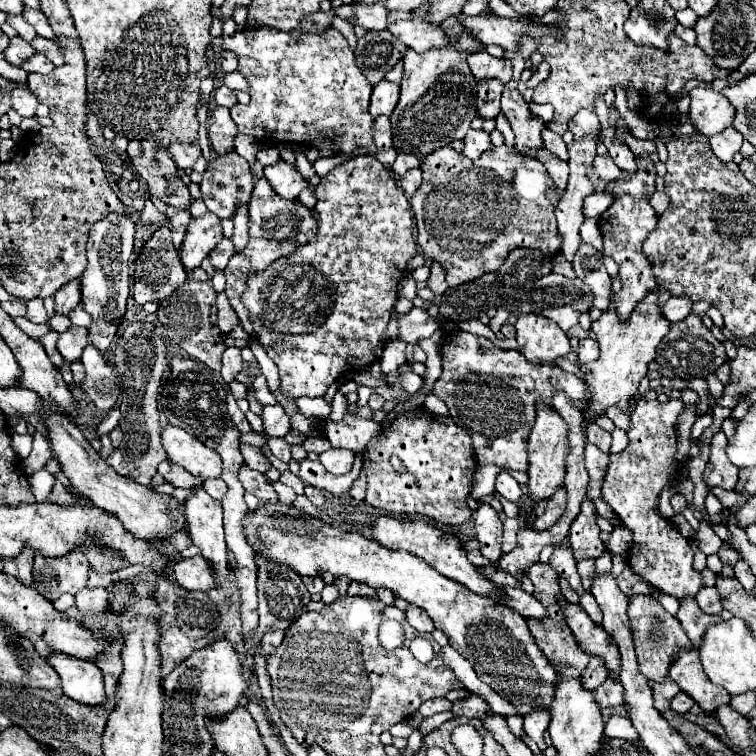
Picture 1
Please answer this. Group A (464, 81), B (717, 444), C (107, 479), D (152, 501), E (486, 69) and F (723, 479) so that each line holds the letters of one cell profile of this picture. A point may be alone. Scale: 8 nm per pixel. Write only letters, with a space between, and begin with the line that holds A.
A
B F
C D
E

